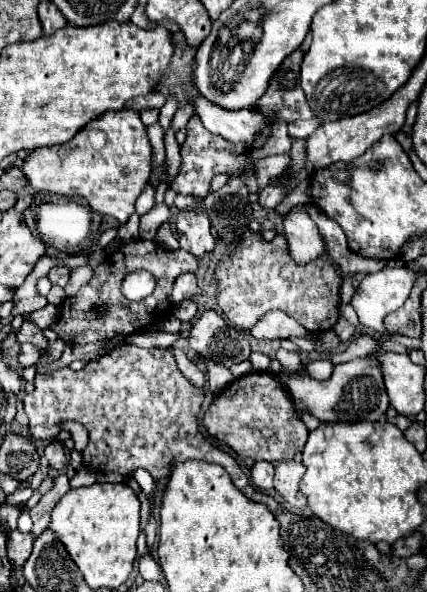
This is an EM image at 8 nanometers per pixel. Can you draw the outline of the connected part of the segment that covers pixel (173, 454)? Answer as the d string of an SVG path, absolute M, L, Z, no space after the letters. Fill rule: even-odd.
M128 342L116 344L104 356L88 362L82 370L64 368L52 374L36 374L34 378L34 392L24 396L24 410L30 418L30 434L40 440L50 440L58 434L58 424L62 420L76 420L88 428L90 442L82 454L84 466L94 472L118 472L128 476L136 468L144 468L152 474L152 478L160 480L166 478L172 466L180 460L204 460L220 464L228 470L232 482L242 492L260 492L248 484L246 474L238 466L238 462L220 448L212 446L206 440L198 426L200 406L204 402L204 390L196 388L184 374L178 370L176 360L168 348L138 348Z

